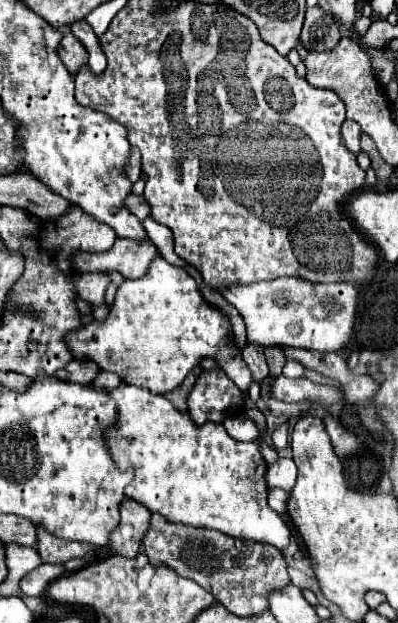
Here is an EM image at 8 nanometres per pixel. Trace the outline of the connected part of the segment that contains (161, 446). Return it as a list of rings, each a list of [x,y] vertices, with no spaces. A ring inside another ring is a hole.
[[[120,383],[110,391],[110,399],[116,399],[118,415],[114,427],[106,429],[106,447],[112,461],[126,469],[128,463],[134,467],[134,479],[126,487],[126,497],[142,501],[152,513],[162,513],[168,521],[218,529],[230,537],[252,539],[260,543],[274,545],[278,549],[286,547],[290,541],[290,529],[286,521],[268,507],[268,485],[266,485],[266,461],[260,465],[260,449],[256,441],[242,443],[232,439],[222,423],[194,425],[188,413],[180,413],[164,395],[154,395],[146,387]]]

